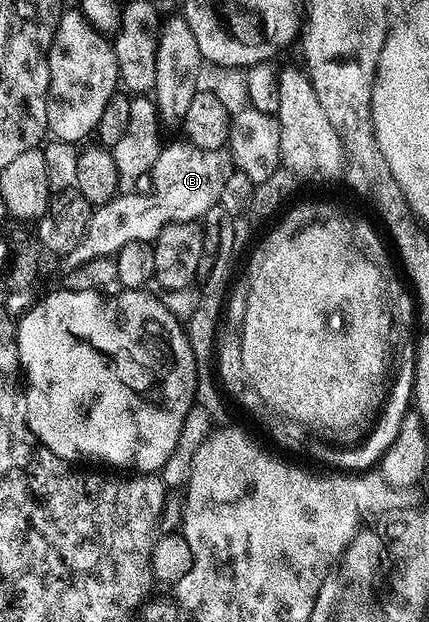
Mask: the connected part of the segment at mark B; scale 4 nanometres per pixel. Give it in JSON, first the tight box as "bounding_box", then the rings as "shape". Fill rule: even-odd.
{"bounding_box":[69,142,225,265],"shape":[[[186,142],[171,144],[167,149],[160,151],[155,159],[155,165],[151,167],[149,181],[151,180],[151,192],[143,193],[143,190],[116,194],[109,202],[98,205],[92,211],[89,218],[89,226],[81,238],[81,242],[71,251],[69,257],[72,265],[84,264],[89,260],[95,260],[98,256],[114,257],[129,242],[154,242],[161,234],[166,224],[185,222],[186,220],[198,221],[210,208],[219,203],[221,186],[225,179],[223,172],[222,151],[206,152],[197,146]]]}

